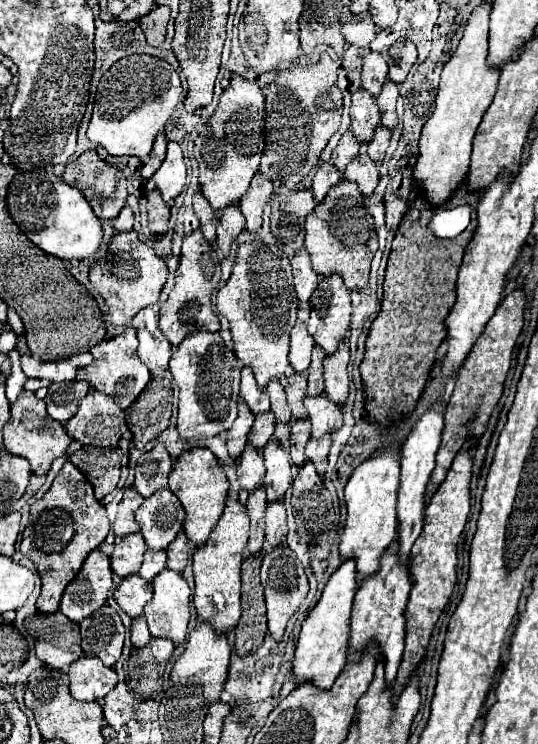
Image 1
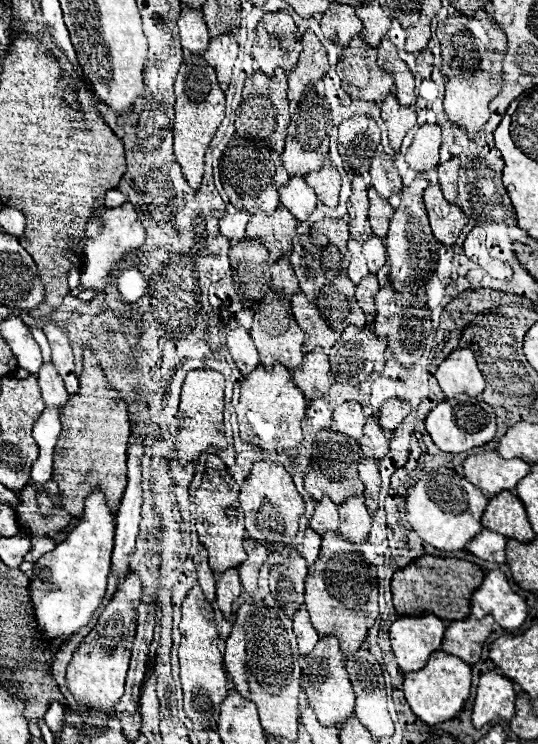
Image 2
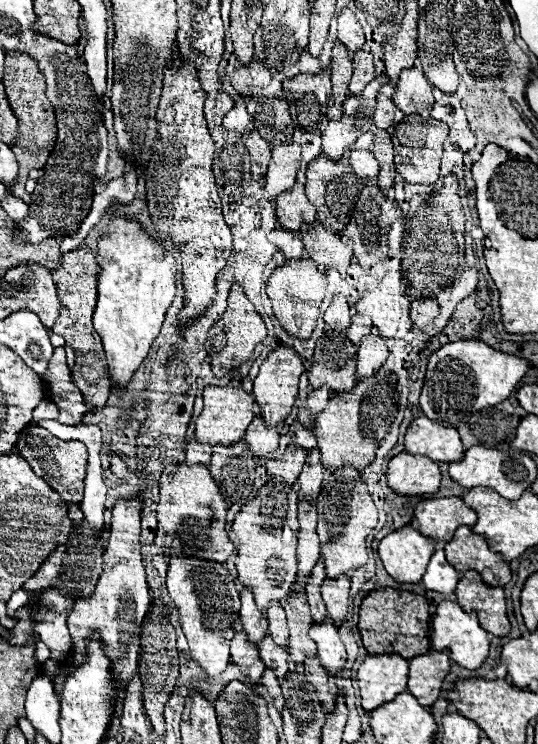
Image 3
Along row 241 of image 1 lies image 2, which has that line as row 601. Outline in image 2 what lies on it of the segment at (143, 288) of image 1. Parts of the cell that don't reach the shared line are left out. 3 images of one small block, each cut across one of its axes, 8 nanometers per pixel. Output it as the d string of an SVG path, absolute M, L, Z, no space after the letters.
M128 574L126 580L120 582L114 598L104 608L92 632L82 640L74 658L66 672L66 686L82 706L88 716L106 714L112 706L116 706L124 694L124 678L128 672L128 660L132 650L132 640L136 634L136 610L142 598L142 586L136 574Z

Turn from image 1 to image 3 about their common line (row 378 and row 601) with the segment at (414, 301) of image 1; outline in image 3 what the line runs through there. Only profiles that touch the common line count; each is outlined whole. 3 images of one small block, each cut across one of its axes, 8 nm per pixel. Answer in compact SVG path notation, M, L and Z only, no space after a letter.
M384 588L370 592L362 600L358 630L368 654L400 654L410 660L430 650L428 622L430 622L430 612L426 598L412 592Z

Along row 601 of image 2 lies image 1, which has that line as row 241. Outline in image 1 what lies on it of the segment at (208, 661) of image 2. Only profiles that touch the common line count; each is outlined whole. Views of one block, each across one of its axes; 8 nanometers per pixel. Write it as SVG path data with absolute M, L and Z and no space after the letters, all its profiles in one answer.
M192 232L182 242L180 266L176 270L176 284L166 302L160 306L160 330L172 346L178 346L188 334L196 330L218 332L220 320L212 310L212 290L220 282L220 260L216 250L204 240L202 232Z

